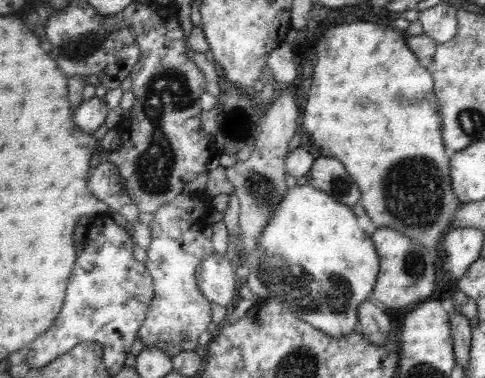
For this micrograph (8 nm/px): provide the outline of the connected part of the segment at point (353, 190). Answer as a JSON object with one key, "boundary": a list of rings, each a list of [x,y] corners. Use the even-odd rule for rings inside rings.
{"boundary":[[[319,156],[305,176],[309,185],[331,195],[337,202],[352,207],[360,201],[359,187],[349,177],[343,164],[335,158]]]}

